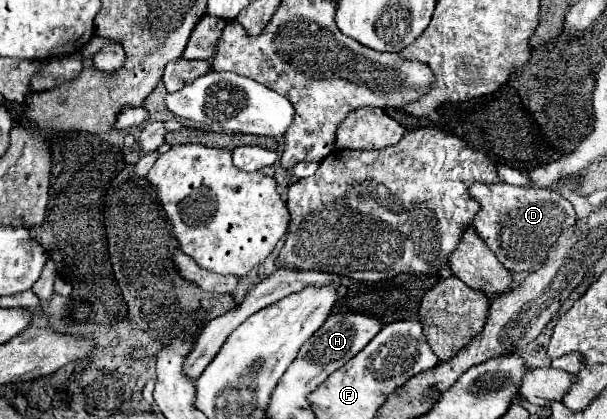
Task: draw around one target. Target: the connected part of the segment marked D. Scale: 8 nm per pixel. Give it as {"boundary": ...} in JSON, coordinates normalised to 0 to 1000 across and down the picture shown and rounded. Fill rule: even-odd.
{"boundary":[[[779,439],[776,468],[792,487],[779,539],[802,592],[842,649],[888,644],[901,616],[904,587],[918,578],[928,549],[947,539],[947,501],[934,473],[911,453],[852,449],[842,439]]]}

